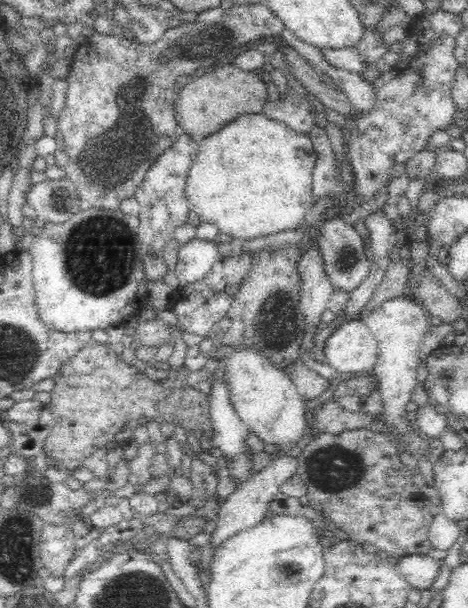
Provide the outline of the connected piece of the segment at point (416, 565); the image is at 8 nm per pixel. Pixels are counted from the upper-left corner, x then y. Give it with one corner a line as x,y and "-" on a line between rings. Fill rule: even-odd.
428,554
405,555
396,563
397,574
409,584
411,591
432,588
438,578
441,565

